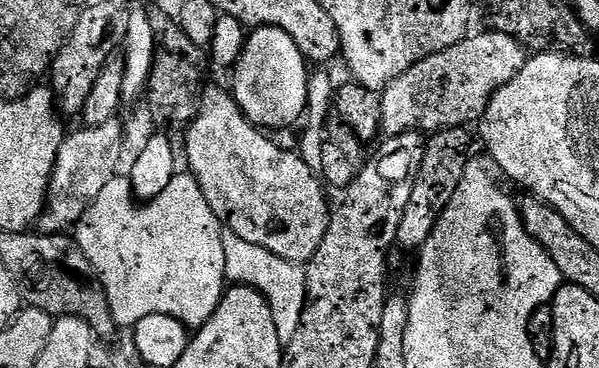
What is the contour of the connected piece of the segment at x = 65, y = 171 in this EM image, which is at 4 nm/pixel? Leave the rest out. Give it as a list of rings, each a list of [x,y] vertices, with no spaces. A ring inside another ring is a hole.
[[[115,119],[100,128],[84,127],[65,138],[52,171],[45,208],[38,221],[43,234],[65,234],[73,230],[110,181],[119,176],[124,157],[124,129],[120,122]]]

